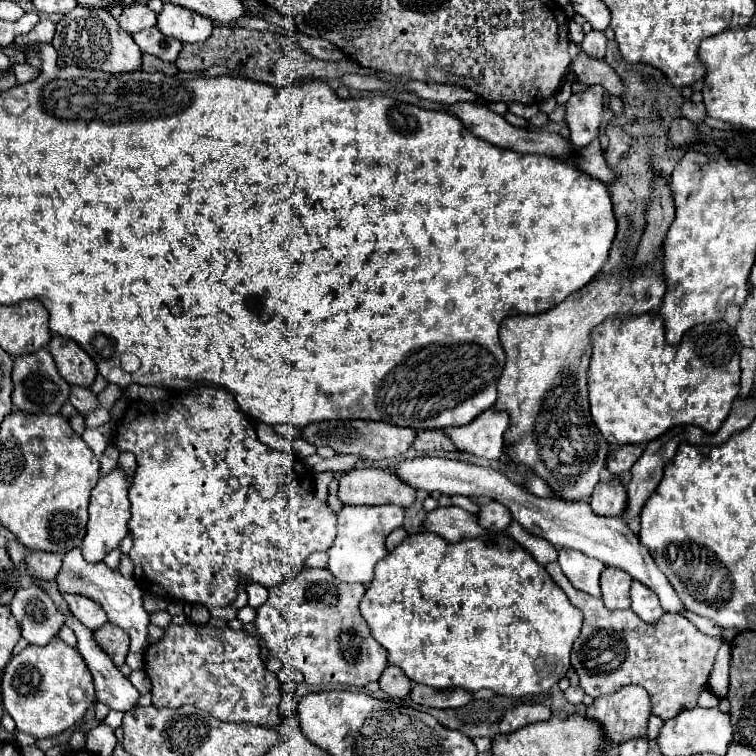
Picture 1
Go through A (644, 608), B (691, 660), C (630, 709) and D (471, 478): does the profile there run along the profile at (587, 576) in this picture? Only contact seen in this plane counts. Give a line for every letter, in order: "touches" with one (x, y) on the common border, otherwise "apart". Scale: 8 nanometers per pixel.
A: apart
B: touches (572, 584)
C: apart
D: touches (584, 554)

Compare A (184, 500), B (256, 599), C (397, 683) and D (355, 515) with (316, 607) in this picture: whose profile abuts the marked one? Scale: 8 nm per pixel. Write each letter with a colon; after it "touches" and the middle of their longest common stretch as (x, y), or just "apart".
A: touches (276, 585)
B: touches (264, 601)
C: touches (381, 672)
D: touches (343, 580)

